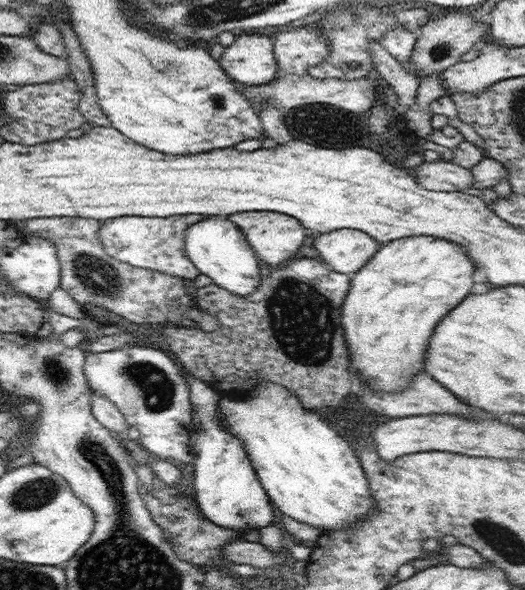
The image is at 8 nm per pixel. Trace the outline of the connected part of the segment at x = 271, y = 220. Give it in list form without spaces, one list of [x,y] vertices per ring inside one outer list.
[[[268,211],[238,212],[226,217],[246,235],[246,241],[252,246],[261,263],[280,265],[294,257],[294,253],[302,247],[306,229],[290,215],[278,215]]]

